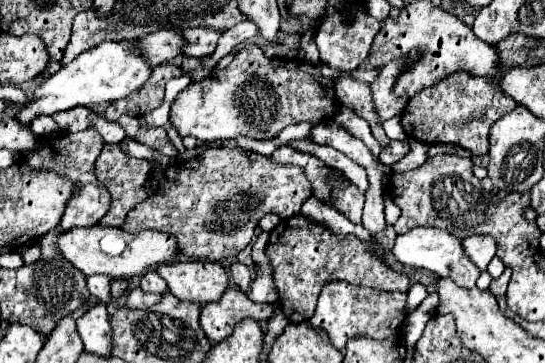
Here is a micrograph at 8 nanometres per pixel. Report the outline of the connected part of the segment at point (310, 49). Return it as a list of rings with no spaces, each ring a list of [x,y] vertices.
[[[315,24],[305,32],[305,36],[301,38],[301,46],[303,46],[303,50],[305,50],[305,60],[309,60],[309,64],[313,62],[315,66],[319,66],[319,50],[317,50],[317,46],[315,46],[315,42],[313,42],[313,28],[315,28]]]

